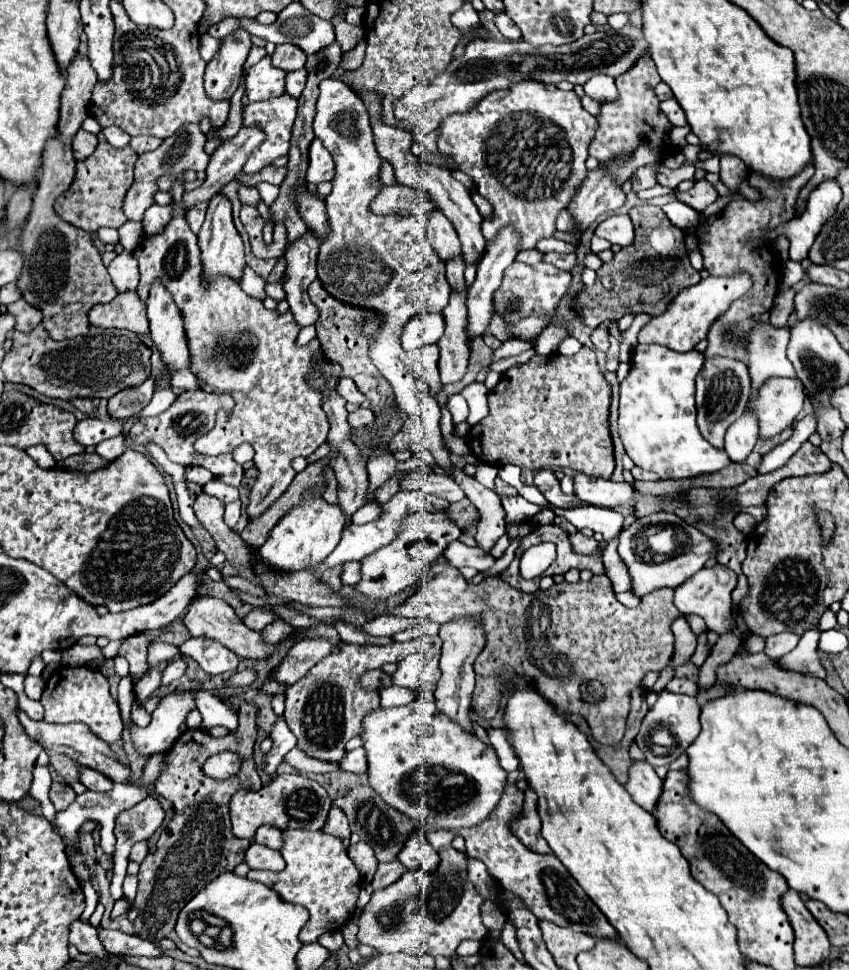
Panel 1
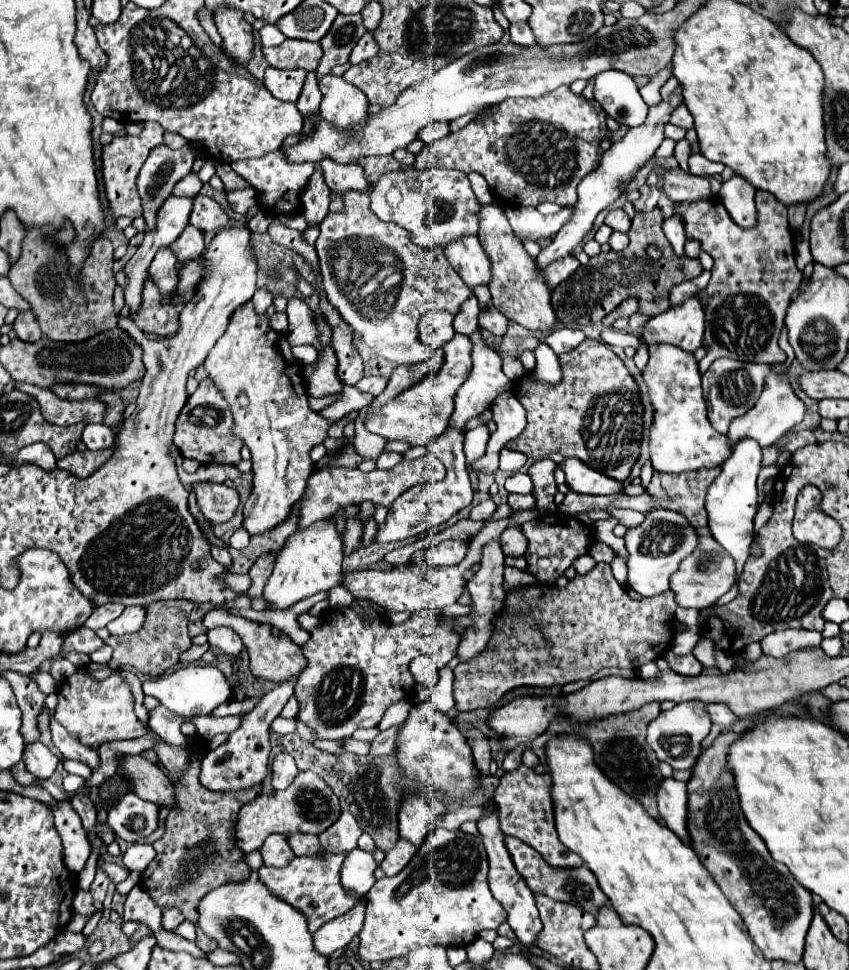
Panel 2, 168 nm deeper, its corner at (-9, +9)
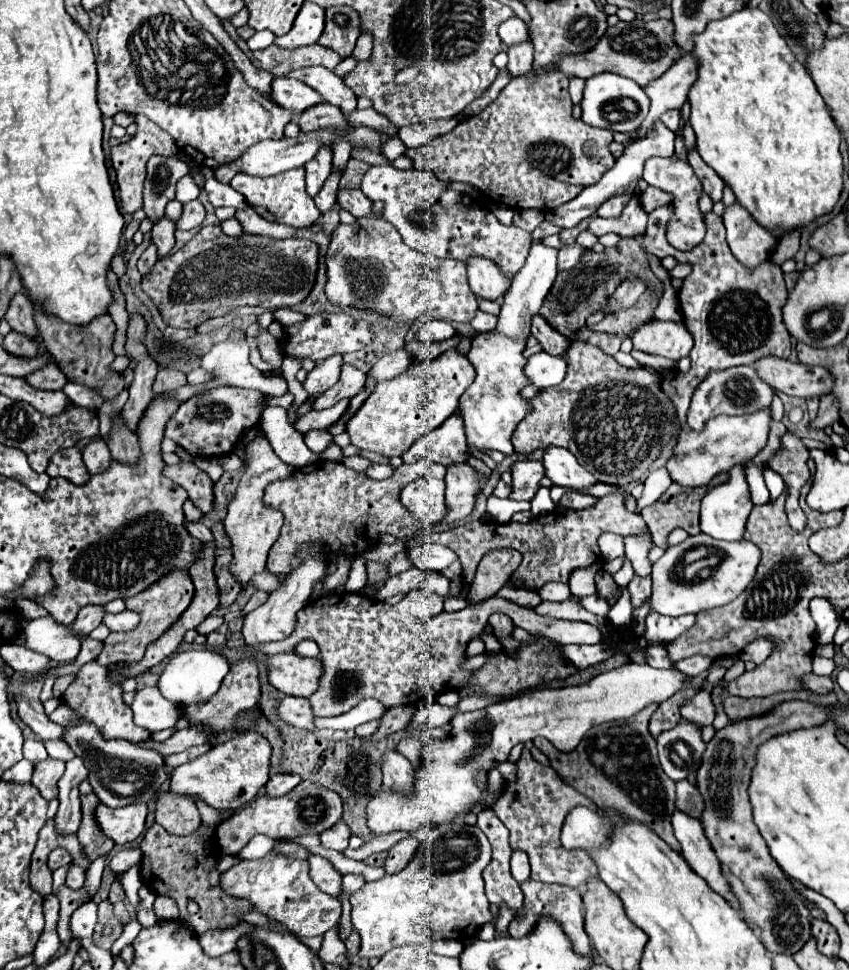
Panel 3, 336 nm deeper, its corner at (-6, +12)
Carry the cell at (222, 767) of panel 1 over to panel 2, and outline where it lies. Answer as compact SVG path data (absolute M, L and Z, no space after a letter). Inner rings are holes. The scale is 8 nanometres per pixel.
M280 682L272 692L268 692L252 712L248 712L240 728L234 730L224 744L220 744L216 750L206 752L202 764L200 764L200 784L212 792L236 792L244 788L252 788L264 782L268 774L268 756L270 756L270 724L272 720L282 712L288 698L294 694L294 684Z

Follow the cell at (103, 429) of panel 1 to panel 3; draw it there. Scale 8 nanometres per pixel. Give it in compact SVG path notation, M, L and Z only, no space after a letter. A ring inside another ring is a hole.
M97 437L93 441L89 441L83 449L83 461L87 465L87 471L93 475L93 473L99 473L103 471L109 461L111 461L111 455L109 455L109 449L107 449L107 443L103 441L103 437Z

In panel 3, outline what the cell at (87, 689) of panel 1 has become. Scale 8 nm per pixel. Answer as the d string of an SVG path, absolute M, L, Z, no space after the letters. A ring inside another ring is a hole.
M95 661L83 665L79 669L79 673L75 675L75 681L67 687L63 701L67 707L71 707L75 711L77 717L81 717L83 721L93 723L99 733L105 739L125 739L125 741L143 741L147 739L151 733L143 727L137 727L133 723L133 711L131 705L127 705L123 701L123 681L127 679L127 667L123 661L117 663L117 671L113 675L111 667L101 667Z

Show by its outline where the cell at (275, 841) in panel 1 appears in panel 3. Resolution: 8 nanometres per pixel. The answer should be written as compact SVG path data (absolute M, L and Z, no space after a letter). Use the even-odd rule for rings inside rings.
M309 851L307 863L311 867L311 879L317 883L317 887L333 897L339 895L341 889L341 873L333 867L333 863L321 855L315 855Z

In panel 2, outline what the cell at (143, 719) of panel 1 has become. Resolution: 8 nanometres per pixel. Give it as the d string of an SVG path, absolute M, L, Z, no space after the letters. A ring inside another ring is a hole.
M162 704L148 712L148 728L154 730L166 744L172 744L172 746L186 744L186 736L182 736L182 732L180 732L182 722L184 722L182 716L172 714Z

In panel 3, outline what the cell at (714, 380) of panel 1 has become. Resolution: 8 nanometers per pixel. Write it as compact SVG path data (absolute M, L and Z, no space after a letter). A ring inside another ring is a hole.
M729 367L723 371L711 371L705 381L695 389L691 407L687 413L687 425L693 431L703 431L705 423L717 415L747 415L771 405L771 387L761 381L753 367Z

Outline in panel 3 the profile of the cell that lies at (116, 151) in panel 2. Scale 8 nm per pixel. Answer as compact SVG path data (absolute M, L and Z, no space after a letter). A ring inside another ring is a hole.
M137 115L135 117L135 125L137 125L137 133L125 141L119 143L117 147L111 149L111 163L113 169L117 173L117 189L119 189L119 201L125 213L135 213L137 209L143 207L143 179L145 179L145 165L149 161L151 155L173 155L177 153L177 145L173 141L173 137L169 137L169 133L165 133L159 125L155 125L153 121L149 121L145 115Z

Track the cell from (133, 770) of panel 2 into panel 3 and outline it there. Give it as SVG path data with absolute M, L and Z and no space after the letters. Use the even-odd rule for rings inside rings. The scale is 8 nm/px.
M171 791L157 793L155 819L173 835L189 835L197 825L201 825L199 811L191 799L185 799Z

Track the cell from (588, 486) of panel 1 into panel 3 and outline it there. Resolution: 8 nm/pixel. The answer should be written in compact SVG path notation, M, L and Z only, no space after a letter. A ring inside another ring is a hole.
M563 447L545 449L543 465L545 465L545 475L555 485L579 491L579 489L589 489L597 483L597 479L577 463L575 455L569 453L569 449Z

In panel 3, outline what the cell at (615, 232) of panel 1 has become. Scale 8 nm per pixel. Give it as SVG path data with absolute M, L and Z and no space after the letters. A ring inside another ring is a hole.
M613 197L609 201L605 201L601 207L599 207L599 215L601 217L609 217L609 219L619 219L621 217L621 211L625 209L625 205L629 203L629 197Z

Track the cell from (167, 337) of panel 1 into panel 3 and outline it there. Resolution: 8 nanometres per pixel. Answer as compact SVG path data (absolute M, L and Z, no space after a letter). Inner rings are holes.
M167 217L157 221L157 225L153 225L151 235L153 235L153 243L157 245L157 257L159 259L163 259L163 257L167 257L171 253L171 249L175 245L173 231L175 231L175 225Z

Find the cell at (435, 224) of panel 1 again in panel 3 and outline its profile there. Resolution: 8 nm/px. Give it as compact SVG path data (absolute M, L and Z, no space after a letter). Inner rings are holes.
M469 257L465 261L467 279L477 297L501 301L507 293L511 281L501 273L501 269L487 257Z

